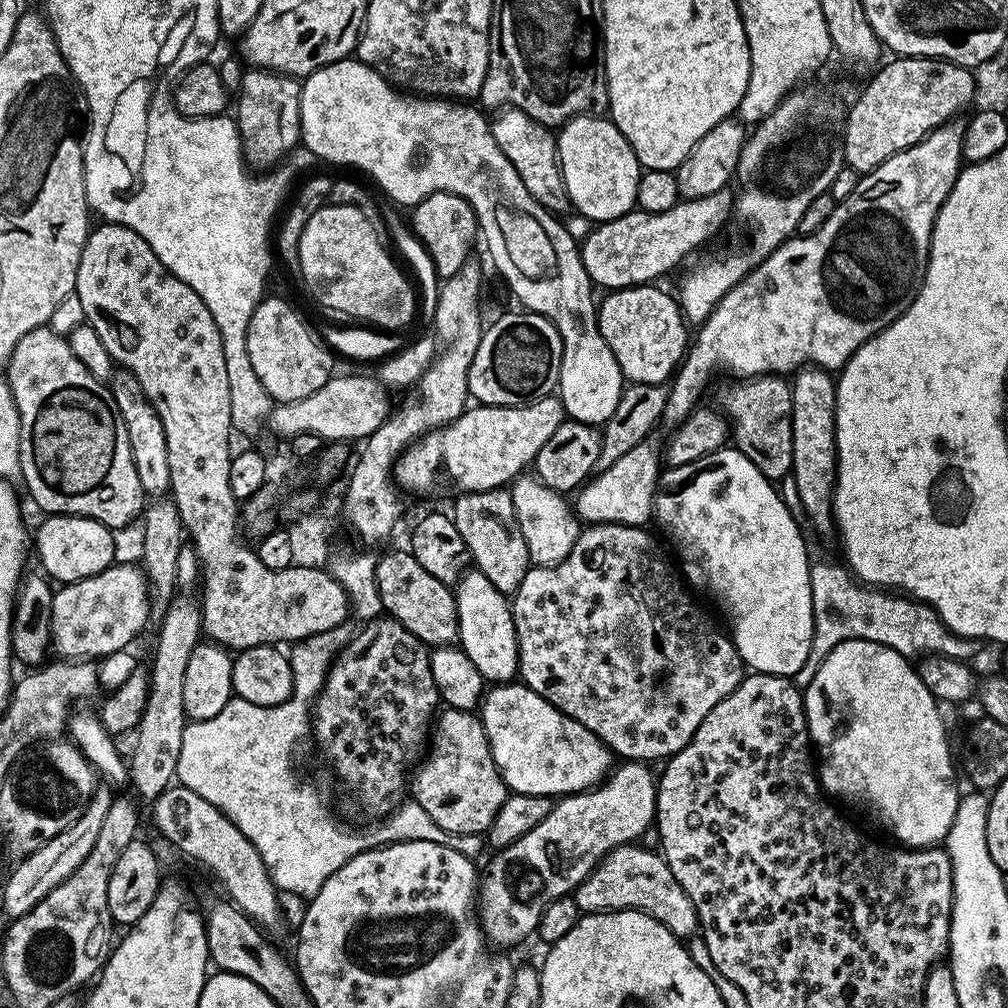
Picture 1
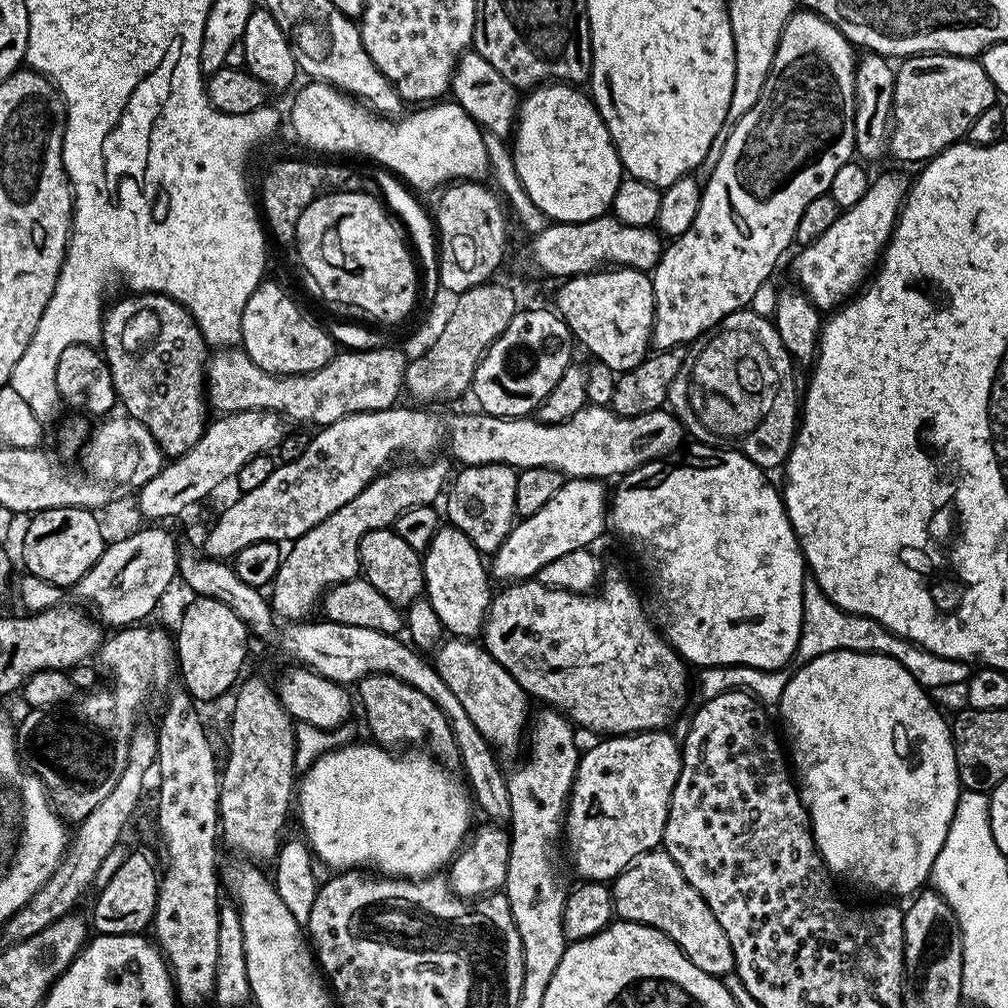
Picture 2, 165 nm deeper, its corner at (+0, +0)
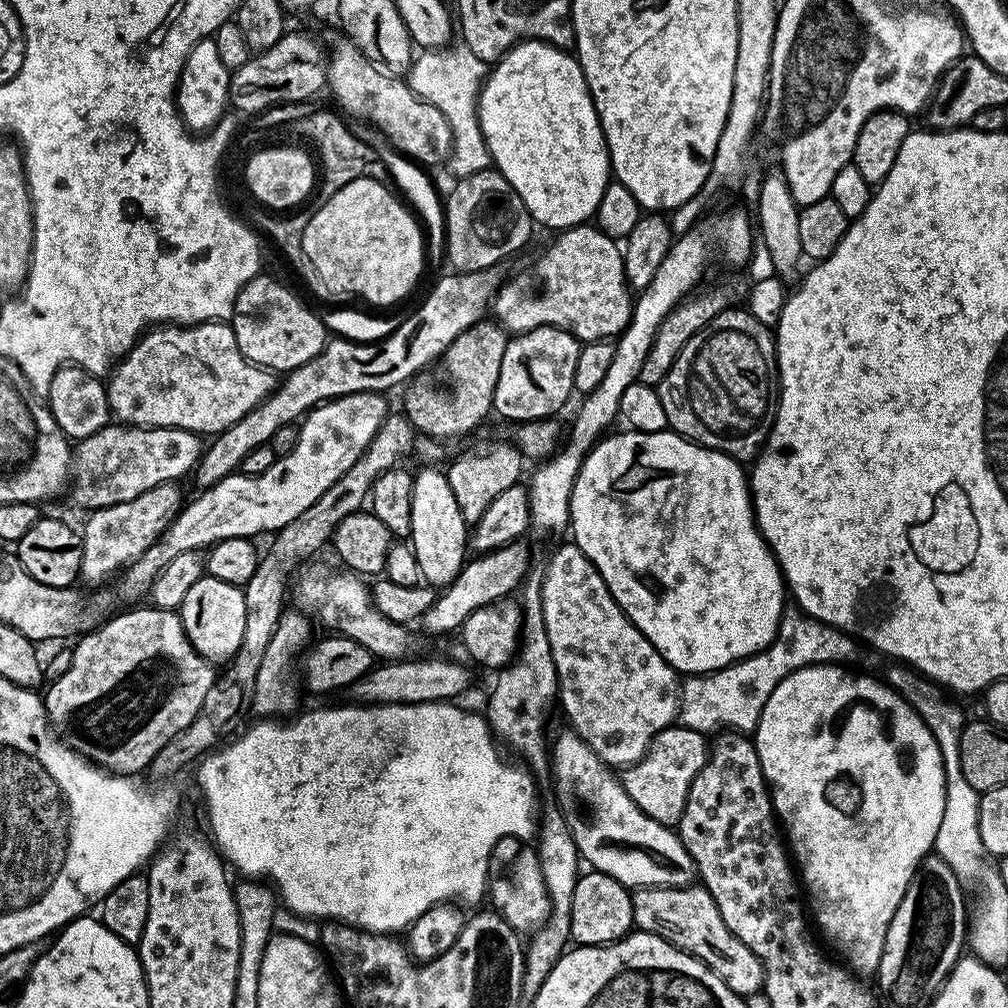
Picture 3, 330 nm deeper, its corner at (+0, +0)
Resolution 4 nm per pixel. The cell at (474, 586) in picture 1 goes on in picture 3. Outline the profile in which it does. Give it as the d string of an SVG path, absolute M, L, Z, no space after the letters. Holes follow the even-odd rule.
M424 466L419 473L415 473L412 481L412 534L410 543L414 554L418 558L420 575L429 585L447 586L452 583L452 579L459 574L461 568L466 563L464 548L470 544L470 528L465 524L462 514L458 510L458 502L454 502L454 490L450 490L450 482L443 471L440 472L436 466Z

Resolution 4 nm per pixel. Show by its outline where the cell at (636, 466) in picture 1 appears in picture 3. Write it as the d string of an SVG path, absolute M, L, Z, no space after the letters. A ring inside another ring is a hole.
M513 542L495 548L493 552L483 553L479 558L469 559L461 568L459 574L452 579L452 583L443 589L444 592L435 597L432 605L424 611L422 625L428 632L440 636L443 632L452 632L463 629L466 618L474 614L487 604L495 604L497 600L511 597L523 585L529 575L528 552L523 548L523 543Z

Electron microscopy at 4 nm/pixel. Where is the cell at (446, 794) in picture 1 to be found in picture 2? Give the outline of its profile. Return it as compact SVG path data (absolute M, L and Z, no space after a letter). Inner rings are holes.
M388 672L370 673L358 681L358 704L364 707L364 720L372 731L371 739L389 749L399 749L399 744L420 746L424 743L429 753L441 762L455 761L457 752L454 734L448 725L448 717L435 705L434 701L415 689L414 686L392 677Z

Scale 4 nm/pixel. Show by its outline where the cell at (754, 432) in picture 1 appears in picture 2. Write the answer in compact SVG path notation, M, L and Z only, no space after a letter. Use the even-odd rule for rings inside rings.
M741 310L730 314L726 318L722 318L722 322L718 322L709 332L703 332L697 340L693 340L690 347L684 354L684 365L678 370L678 374L674 378L674 382L668 387L667 407L673 416L680 419L680 425L683 426L685 433L693 441L701 444L710 444L713 446L724 446L740 452L746 458L750 458L758 467L765 470L771 468L779 469L787 460L792 443L796 440L798 431L798 392L796 396L796 376L792 373L794 369L794 361L792 355L786 350L786 346L782 346L782 338L778 338L778 330L775 323L771 319L768 320L764 316L759 316L753 310Z

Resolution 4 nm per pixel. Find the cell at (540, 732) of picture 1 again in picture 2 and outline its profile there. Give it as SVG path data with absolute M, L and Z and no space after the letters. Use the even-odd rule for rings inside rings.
M466 638L445 639L434 655L434 665L439 676L456 695L468 718L474 722L474 726L492 748L499 753L512 754L519 744L521 747L524 736L522 726L527 725L530 716L530 698L518 686L517 680L483 648L483 645Z

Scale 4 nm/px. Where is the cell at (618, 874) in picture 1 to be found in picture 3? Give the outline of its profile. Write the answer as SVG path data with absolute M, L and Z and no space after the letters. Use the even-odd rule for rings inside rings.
M689 886L686 888L637 888L632 892L632 909L634 910L633 925L641 932L649 932L666 942L670 942L675 948L683 948L685 952L701 960L706 967L734 994L743 996L755 996L764 987L764 967L762 962L741 940L722 922L722 914L718 914L718 906L712 895L703 886Z

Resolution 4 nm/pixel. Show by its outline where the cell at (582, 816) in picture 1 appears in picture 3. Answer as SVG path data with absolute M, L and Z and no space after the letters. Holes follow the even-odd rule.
M683 726L667 728L654 737L637 764L629 764L619 773L620 781L626 794L630 794L630 798L634 798L637 806L650 818L654 818L654 822L679 825L690 786L708 761L709 751L710 744L705 733Z

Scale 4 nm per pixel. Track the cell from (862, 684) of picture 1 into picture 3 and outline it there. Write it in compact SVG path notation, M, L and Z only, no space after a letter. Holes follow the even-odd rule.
M810 664L807 668L799 668L782 678L782 682L774 686L774 694L766 698L766 706L762 706L754 743L764 782L770 789L772 811L781 825L788 824L786 840L790 845L799 879L806 889L807 899L808 896L812 899L816 920L820 923L821 930L830 939L836 940L837 946L844 951L844 956L848 959L847 967L853 973L861 974L860 972L875 973L879 969L882 950L886 946L886 930L890 930L894 910L898 910L898 902L902 902L906 886L910 886L910 882L916 877L925 856L935 849L938 826L942 826L942 814L946 806L946 774L938 742L934 742L934 734L924 725L920 715L898 693L892 691L883 679L855 676L852 672L855 671L838 664Z

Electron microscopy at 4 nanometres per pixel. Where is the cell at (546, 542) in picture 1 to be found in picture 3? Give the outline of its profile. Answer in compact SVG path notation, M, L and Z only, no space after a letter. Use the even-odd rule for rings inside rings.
M567 543L553 554L548 569L542 572L540 582L542 586L542 614L546 622L546 638L550 638L550 650L554 654L554 670L558 674L558 704L564 707L564 712L568 715L569 722L572 723L569 724L571 731L577 732L582 738L582 742L586 742L586 746L590 746L590 750L594 750L594 754L598 754L598 758L602 758L609 766L623 770L629 764L637 764L644 757L655 736L662 730L673 727L680 710L681 681L678 679L676 669L671 668L666 662L666 658L662 658L662 654L658 654L656 647L632 625L630 618L618 606L618 602L614 602L606 582L602 582L602 574L590 562L590 558L586 558L586 554L582 554L582 550L576 543Z

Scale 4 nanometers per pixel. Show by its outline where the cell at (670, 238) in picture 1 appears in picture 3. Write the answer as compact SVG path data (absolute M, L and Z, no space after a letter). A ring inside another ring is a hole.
M497 266L483 268L477 272L462 272L442 277L429 290L428 297L420 304L420 309L417 312L410 313L404 321L401 319L397 323L396 329L380 340L361 342L343 338L329 339L325 343L324 349L314 358L310 358L310 362L306 362L302 366L298 366L294 371L287 373L277 383L276 391L271 392L258 406L254 406L254 410L250 410L250 414L246 414L246 418L234 422L234 426L230 426L213 439L216 441L209 448L207 445L203 449L200 460L196 463L194 469L197 489L209 488L222 478L233 475L239 469L242 458L246 458L246 454L250 454L250 450L269 443L270 439L274 437L274 432L279 427L283 426L283 424L296 424L305 413L315 408L316 405L330 400L337 400L340 396L349 396L359 392L387 393L389 391L388 388L396 388L403 380L405 382L411 381L417 374L423 373L427 369L424 367L431 360L439 361L443 357L447 348L463 331L468 330L485 317L484 311L487 308L489 311L490 305L496 299L496 291L500 289L501 284L506 279L506 272L503 272L502 269L503 267Z

